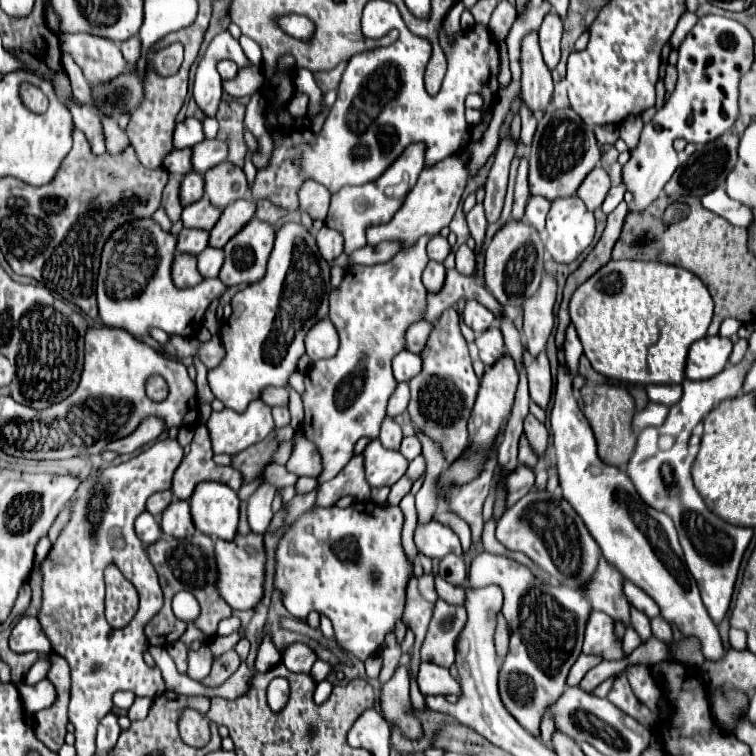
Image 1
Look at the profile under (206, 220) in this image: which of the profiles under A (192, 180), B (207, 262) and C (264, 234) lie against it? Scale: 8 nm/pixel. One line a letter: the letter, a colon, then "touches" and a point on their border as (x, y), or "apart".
A: touches (194, 201)
B: apart
C: apart

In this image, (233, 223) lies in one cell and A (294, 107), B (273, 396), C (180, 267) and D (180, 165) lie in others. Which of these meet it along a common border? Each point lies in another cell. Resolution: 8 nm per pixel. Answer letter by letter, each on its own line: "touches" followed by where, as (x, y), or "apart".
A: apart
B: apart
C: apart
D: apart

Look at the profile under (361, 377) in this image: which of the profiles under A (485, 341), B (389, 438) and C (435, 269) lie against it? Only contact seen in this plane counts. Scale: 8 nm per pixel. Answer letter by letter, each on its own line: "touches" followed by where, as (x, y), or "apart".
A: apart
B: touches (380, 426)
C: touches (421, 278)

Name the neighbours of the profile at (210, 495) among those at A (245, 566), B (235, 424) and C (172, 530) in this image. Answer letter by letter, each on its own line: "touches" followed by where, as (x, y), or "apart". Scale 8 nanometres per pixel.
A: touches (226, 539)
B: apart
C: touches (191, 516)

